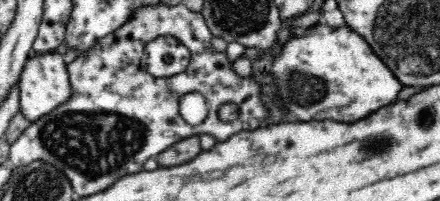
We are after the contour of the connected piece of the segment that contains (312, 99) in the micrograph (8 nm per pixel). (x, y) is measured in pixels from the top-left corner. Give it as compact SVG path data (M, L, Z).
M322 20L305 30L302 36L291 37L273 57L269 73L275 84L275 97L281 101L279 111L291 114L296 120L335 120L355 122L367 114L379 110L397 100L403 85L391 74L391 70L377 58L369 44L348 27L333 29Z

